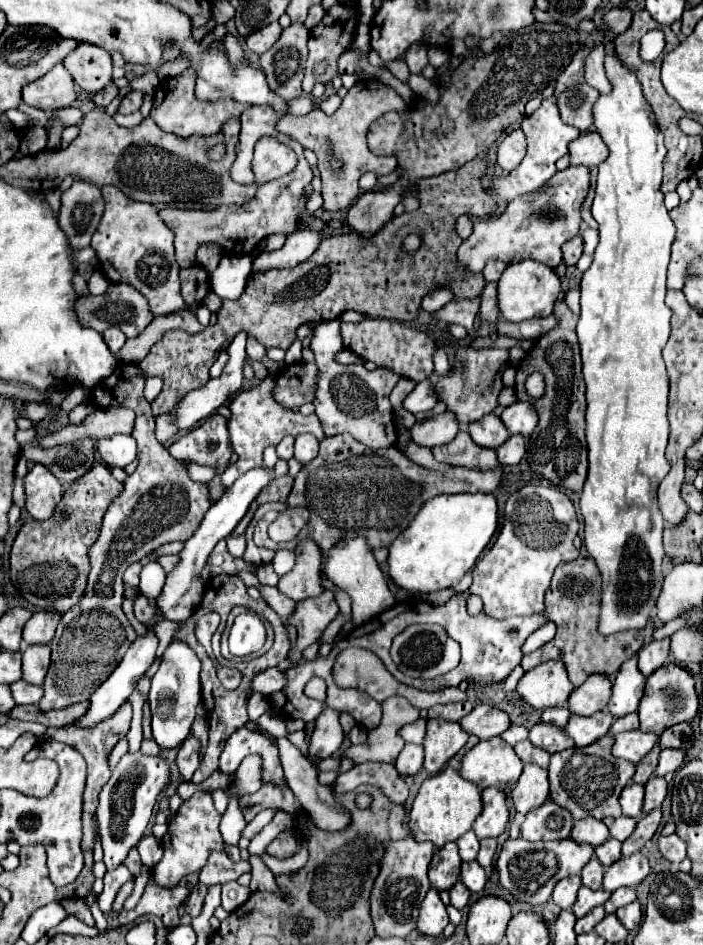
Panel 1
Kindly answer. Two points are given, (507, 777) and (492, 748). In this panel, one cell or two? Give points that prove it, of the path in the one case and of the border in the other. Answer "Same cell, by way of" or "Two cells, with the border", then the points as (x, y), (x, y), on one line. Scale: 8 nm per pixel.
Same cell, by way of (502, 763)

